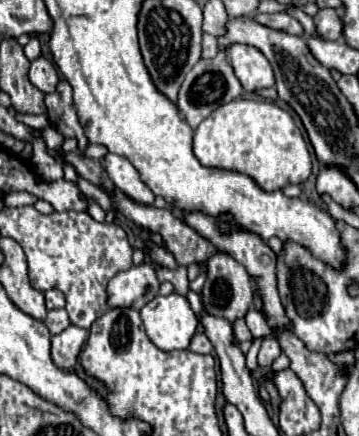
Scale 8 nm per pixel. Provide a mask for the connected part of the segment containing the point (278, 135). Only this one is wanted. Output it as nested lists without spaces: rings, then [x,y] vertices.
[[[237,98],[229,104],[219,106],[209,118],[205,118],[193,138],[193,152],[203,162],[203,166],[219,166],[225,170],[237,170],[247,176],[251,176],[263,190],[273,192],[281,190],[283,186],[289,184],[301,184],[311,176],[311,156],[307,150],[307,144],[291,118],[291,114],[283,108],[279,108],[273,102],[261,102],[261,100],[243,100]]]

